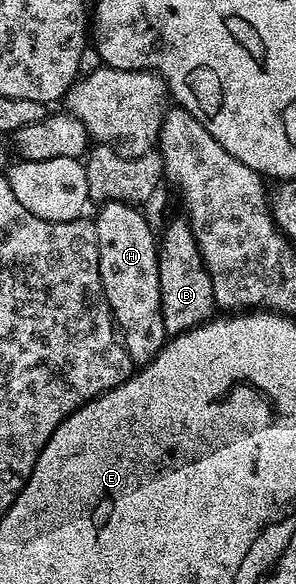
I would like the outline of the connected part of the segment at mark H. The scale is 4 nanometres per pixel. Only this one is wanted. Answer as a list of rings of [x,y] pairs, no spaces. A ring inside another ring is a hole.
[[[105,202],[94,217],[98,240],[98,272],[110,304],[120,341],[137,367],[152,362],[164,346],[160,289],[158,288],[158,234],[152,231],[143,209],[131,202]]]

